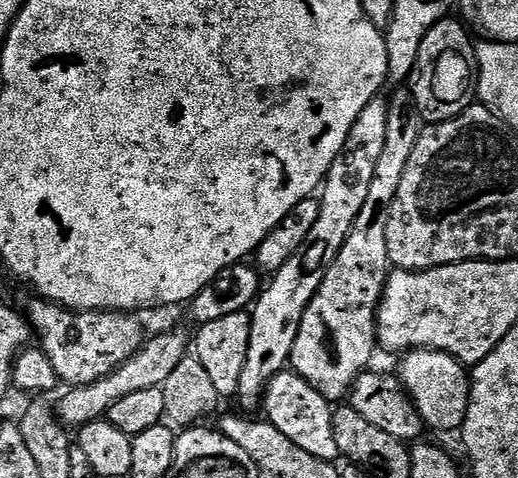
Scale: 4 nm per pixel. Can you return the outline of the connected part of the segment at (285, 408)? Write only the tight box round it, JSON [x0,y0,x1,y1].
[264,372,339,462]

